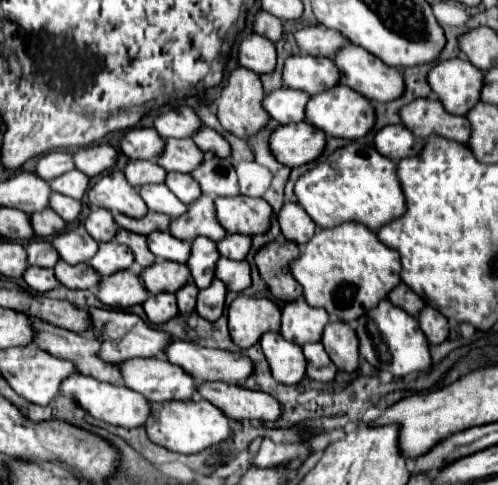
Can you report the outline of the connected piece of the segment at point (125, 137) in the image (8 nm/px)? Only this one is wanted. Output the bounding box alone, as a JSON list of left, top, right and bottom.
[120,127,162,159]

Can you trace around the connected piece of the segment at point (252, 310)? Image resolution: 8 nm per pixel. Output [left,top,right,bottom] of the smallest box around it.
[228,297,280,349]

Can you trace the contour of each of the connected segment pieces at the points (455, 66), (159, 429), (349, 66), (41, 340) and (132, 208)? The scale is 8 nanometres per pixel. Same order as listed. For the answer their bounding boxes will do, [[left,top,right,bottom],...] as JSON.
[[428,57,482,115],[146,399,232,455],[334,43,404,101],[34,321,122,383],[88,169,148,217]]

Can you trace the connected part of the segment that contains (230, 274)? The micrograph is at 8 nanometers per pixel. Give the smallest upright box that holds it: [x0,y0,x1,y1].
[214,257,250,291]

